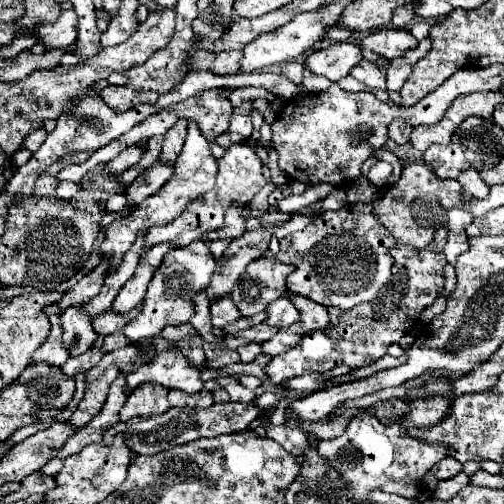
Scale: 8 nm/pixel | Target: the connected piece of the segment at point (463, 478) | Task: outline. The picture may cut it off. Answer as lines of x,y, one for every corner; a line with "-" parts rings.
460,472
456,478
448,478
448,480
438,482
438,488
432,492
432,496
438,500
448,500
448,498
456,496
456,492
460,488
464,488
466,484
470,484
470,478
464,472

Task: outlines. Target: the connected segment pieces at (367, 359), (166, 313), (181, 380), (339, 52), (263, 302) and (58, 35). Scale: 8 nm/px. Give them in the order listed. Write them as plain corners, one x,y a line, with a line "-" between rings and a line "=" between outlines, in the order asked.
396,244
390,254
394,258
392,276
388,284
380,290
380,294
372,302
358,304
352,310
340,310
330,306
328,328
308,332
294,348
280,356
274,356
266,364
264,374
270,378
272,384
282,384
292,376
304,376
304,372
328,372
334,366
342,364
350,368
362,368
384,356
390,344
396,344
414,328
420,312
426,306
434,304
438,292
444,288
444,252
432,252
428,248
416,250
406,244
=
194,240
186,248
176,248
176,250
168,252
164,256
164,264
156,270
154,278
148,284
146,298
144,298
144,310
124,326
126,336
132,342
136,342
144,336
158,336
162,332
162,328
168,324
176,326
176,324
188,322
194,316
194,306
192,306
190,298
198,290
202,290
210,284
214,266
216,266
216,260
212,258
208,246
200,240
=
160,352
152,364
144,364
144,368
128,374
126,382
128,392
142,382
158,382
166,388
178,388
188,394
200,392
204,388
204,382
200,380
200,368
188,362
182,352
=
338,42
324,50
312,52
304,66
308,66
314,74
326,76
328,80
336,82
350,74
350,70
362,60
362,50
354,42
=
262,256
250,262
236,282
230,298
244,318
264,312
270,302
286,294
286,276
292,264
280,264
272,256
=
66,10
58,16
58,20
54,24
42,24
36,26
32,30
32,34
36,34
44,46
52,46
52,48
60,48
60,46
70,46
76,42
78,36
78,28
76,28
76,12
74,10

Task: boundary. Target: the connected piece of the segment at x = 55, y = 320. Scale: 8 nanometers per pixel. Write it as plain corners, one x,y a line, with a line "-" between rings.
50,314
50,322
52,322
52,332
46,338
46,342
34,352
34,362
48,362
48,364
64,364
68,360
68,348
64,348
62,342
62,326
60,326
60,318
58,314

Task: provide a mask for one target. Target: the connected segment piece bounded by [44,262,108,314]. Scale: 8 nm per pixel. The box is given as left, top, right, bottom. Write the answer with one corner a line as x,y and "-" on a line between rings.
100,262
90,274
86,274
86,276
78,282
78,294
74,294
74,292
66,294
64,300
62,300
58,306
48,306
48,308
44,308
44,312
50,314
50,312
56,312
56,310
64,310
66,306
72,306
74,302
78,302
78,306
86,304
88,300
92,300
92,296
96,296
96,294
100,292
106,274
108,274
108,264

